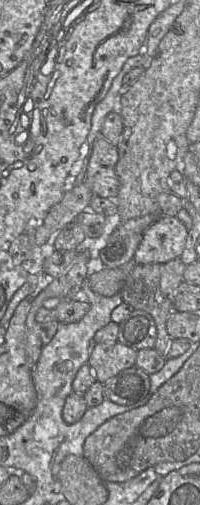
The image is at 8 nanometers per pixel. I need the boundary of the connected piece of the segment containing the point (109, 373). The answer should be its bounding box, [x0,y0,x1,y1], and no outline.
[87,343,137,383]

